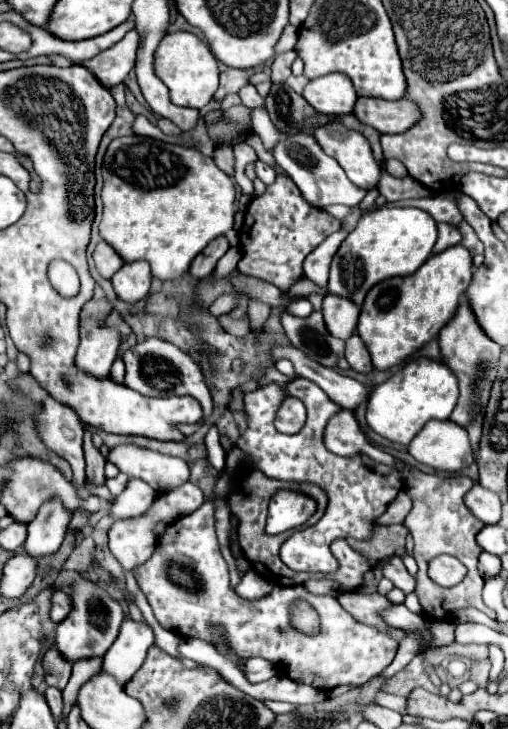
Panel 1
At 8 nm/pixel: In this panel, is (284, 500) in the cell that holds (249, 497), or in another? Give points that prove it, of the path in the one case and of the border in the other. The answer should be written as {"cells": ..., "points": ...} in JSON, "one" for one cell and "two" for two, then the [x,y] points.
{"cells":"two","points":[[266,527],[267,517],[269,516],[269,503],[271,497],[274,497],[277,491],[293,490],[303,492],[305,495],[312,497]]}

